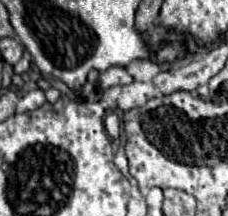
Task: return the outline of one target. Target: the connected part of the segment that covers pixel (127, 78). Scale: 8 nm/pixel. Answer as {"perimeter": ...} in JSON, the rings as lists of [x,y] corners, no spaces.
{"perimeter":[[[110,68],[106,72],[100,74],[98,86],[100,90],[108,90],[110,86],[118,86],[118,84],[130,84],[134,78],[124,70],[124,68]]]}

